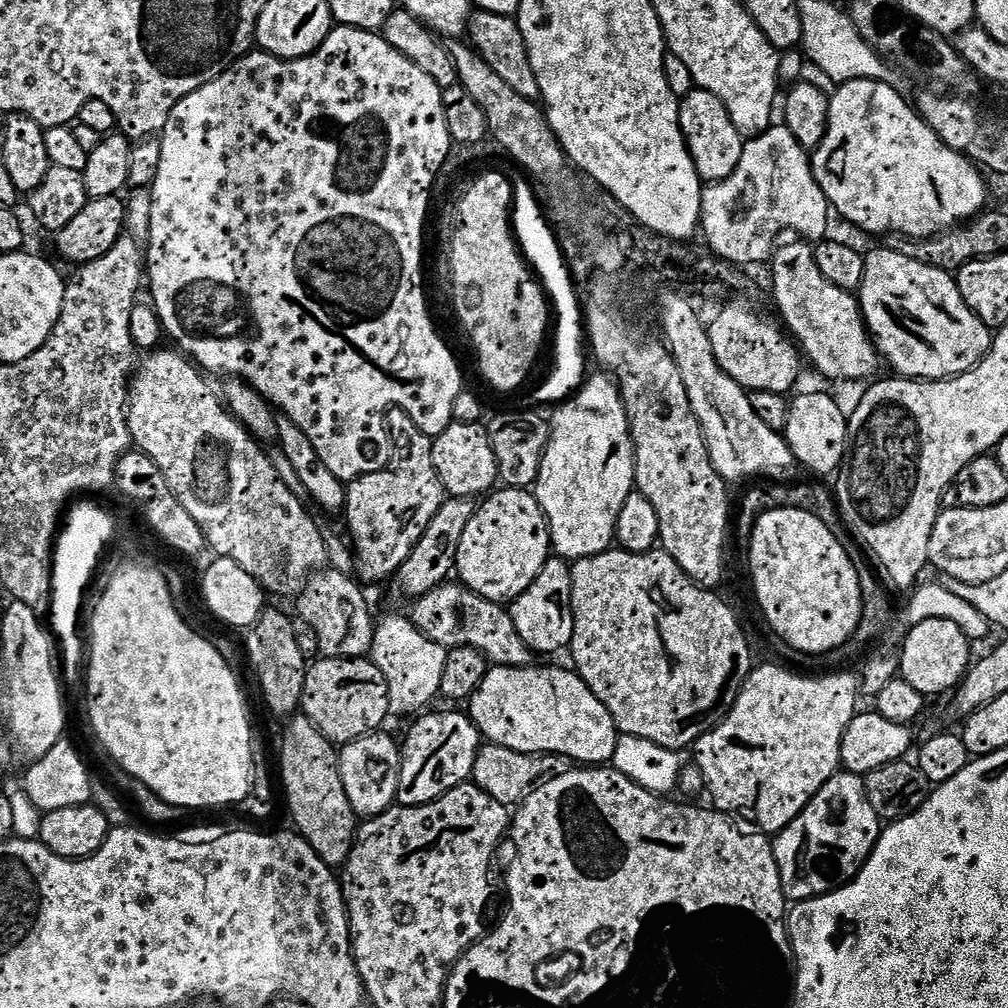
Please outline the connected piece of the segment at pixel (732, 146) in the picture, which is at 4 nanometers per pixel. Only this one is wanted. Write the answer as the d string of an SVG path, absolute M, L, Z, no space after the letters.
M692 90L692 93L690 93L688 97L683 97L680 106L680 128L684 131L684 140L688 144L688 152L696 164L696 169L698 170L701 181L719 182L730 178L730 174L734 174L744 154L746 140L740 129L734 126L731 114L728 113L726 106L720 99L714 94L703 90Z

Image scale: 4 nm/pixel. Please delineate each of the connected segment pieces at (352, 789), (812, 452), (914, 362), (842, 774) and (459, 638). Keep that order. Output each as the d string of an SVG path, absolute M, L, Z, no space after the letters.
M384 730L369 732L367 736L352 740L339 749L342 782L346 786L352 808L360 818L381 816L396 804L402 748L386 733Z
M808 392L791 401L788 411L786 439L795 459L812 472L832 472L840 463L845 463L850 452L850 432L848 420L840 409L840 404L824 392Z
M876 248L864 256L864 281L858 290L858 303L865 321L872 322L875 316L893 316L900 323L901 330L912 335L904 340L898 329L888 329L884 324L873 327L870 332L877 352L903 379L947 380L961 376L979 365L992 346L994 336L989 325L982 323L970 311L955 279L941 268L915 260L902 250Z
M847 770L837 771L812 796L812 801L806 805L790 823L775 833L772 849L774 858L778 862L778 874L782 882L784 899L788 902L813 900L816 896L825 896L827 892L848 884L862 870L868 861L868 856L874 850L876 841L880 838L882 821L874 806L870 806L870 798L864 789L864 781L855 772Z
M445 582L413 604L416 605L410 611L410 618L414 626L444 648L470 646L501 668L526 668L533 663L534 653L526 642L522 642L522 634L518 634L514 626L511 611L503 603L487 600L459 583Z

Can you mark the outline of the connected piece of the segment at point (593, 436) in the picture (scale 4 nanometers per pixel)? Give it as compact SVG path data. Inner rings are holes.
M608 374L601 375L602 376L589 375L587 379L580 384L578 391L575 393L577 396L574 397L573 400L571 400L571 398L565 399L556 409L561 408L558 409L553 416L550 416L548 445L544 451L540 473L534 485L536 501L542 506L546 518L548 519L548 529L552 535L552 552L555 553L559 559L569 562L575 562L587 556L597 556L598 554L609 551L609 549L613 547L616 539L618 516L622 510L622 506L626 502L626 498L633 492L636 483L636 447L632 445L632 427L628 424L628 409L624 406L616 381Z

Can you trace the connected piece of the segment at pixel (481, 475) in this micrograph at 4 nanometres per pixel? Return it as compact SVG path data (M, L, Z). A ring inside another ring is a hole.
M453 422L441 436L432 440L432 461L437 474L440 475L440 481L444 484L445 493L449 497L480 498L497 487L500 475L499 462L492 449L492 440L488 437L488 428L483 423Z

